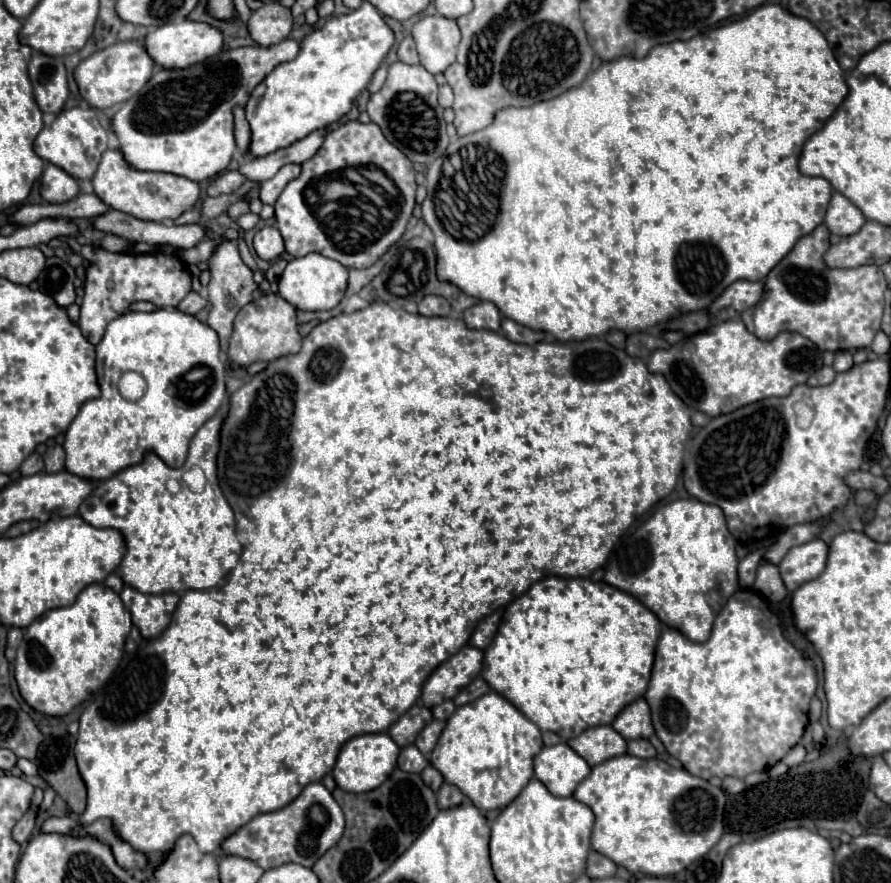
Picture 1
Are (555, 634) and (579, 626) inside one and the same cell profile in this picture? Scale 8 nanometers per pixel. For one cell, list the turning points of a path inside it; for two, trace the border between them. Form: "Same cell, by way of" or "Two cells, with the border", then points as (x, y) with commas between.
Same cell, by way of (568, 633)

